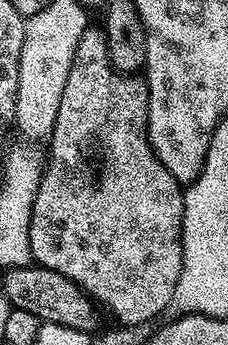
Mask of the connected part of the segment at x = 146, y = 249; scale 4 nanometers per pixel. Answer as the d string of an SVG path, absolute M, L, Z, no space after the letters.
M95 26L85 28L82 38L78 42L78 50L74 50L74 62L70 66L70 74L66 78L66 90L62 90L58 118L52 127L52 133L56 135L56 148L60 148L60 152L56 152L56 160L68 160L68 168L72 168L72 160L76 160L76 156L72 156L72 152L68 152L68 156L64 156L64 148L68 148L68 144L64 144L64 136L72 136L72 140L84 140L84 136L88 136L88 140L92 140L92 136L96 136L96 128L100 128L100 132L104 132L104 128L108 128L108 140L116 140L116 144L112 144L112 156L108 156L108 172L98 172L90 180L72 180L72 176L68 176L68 172L64 172L64 164L46 164L44 176L38 186L38 194L34 198L32 217L30 218L30 250L33 261L37 265L65 275L70 282L76 283L91 301L99 305L104 312L108 311L116 319L113 321L120 326L146 324L155 321L155 316L162 315L166 310L169 311L174 298L174 290L178 286L178 278L182 274L180 231L182 230L182 214L184 213L184 188L181 181L176 180L174 174L170 174L170 170L166 170L166 166L162 166L162 162L154 154L152 144L148 140L148 102L146 99L148 86L143 79L139 80L140 78L136 74L116 72L108 57L108 42L104 39L103 31Z

